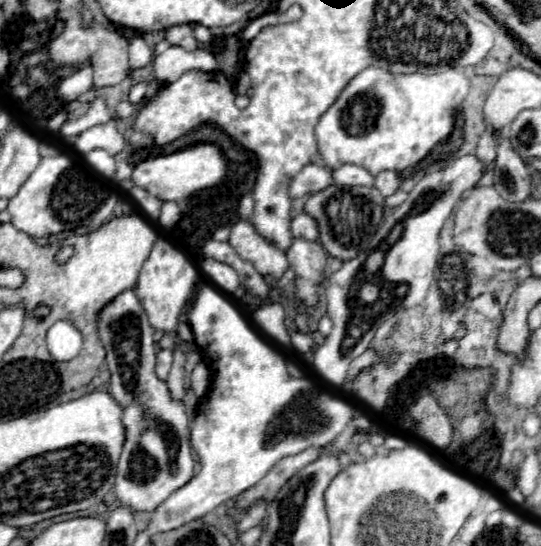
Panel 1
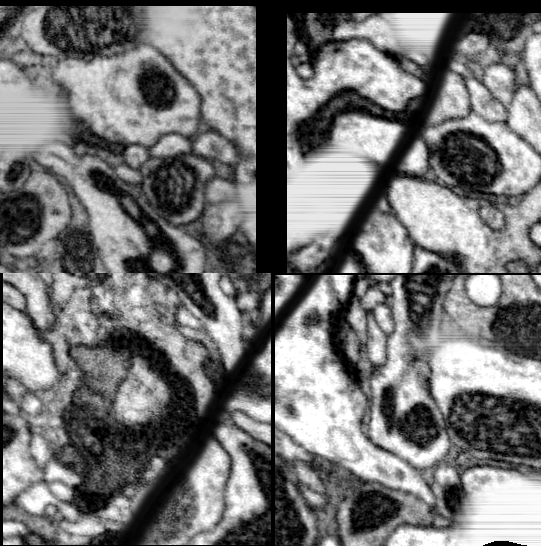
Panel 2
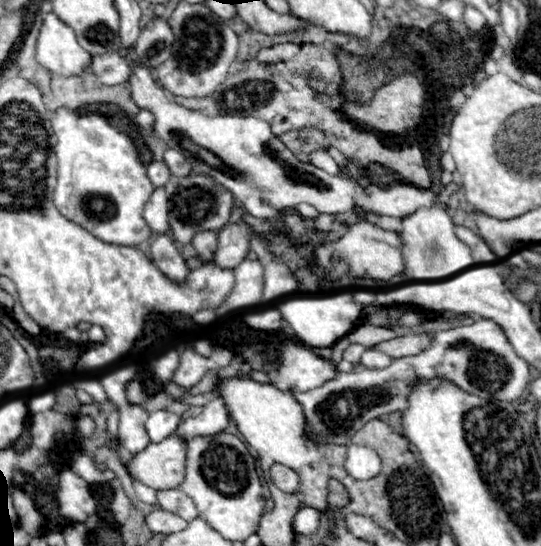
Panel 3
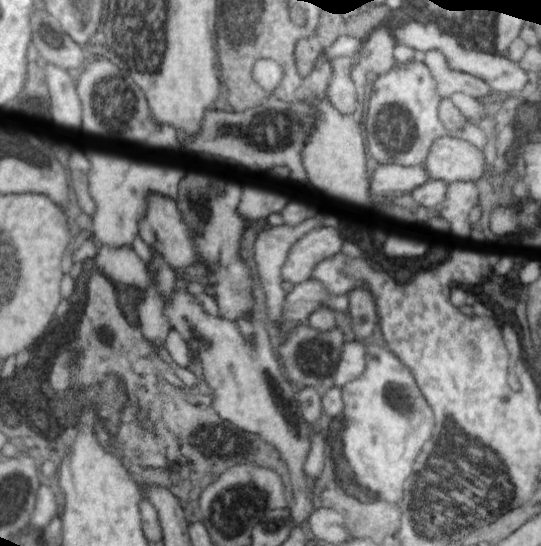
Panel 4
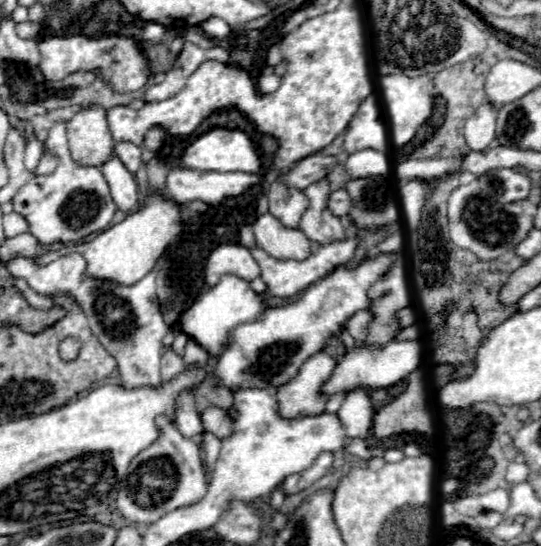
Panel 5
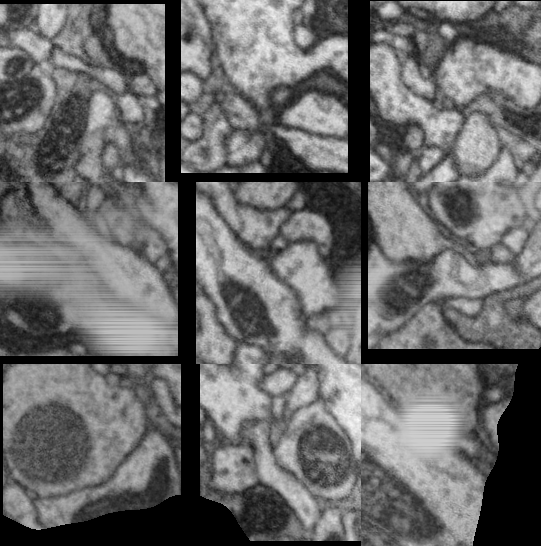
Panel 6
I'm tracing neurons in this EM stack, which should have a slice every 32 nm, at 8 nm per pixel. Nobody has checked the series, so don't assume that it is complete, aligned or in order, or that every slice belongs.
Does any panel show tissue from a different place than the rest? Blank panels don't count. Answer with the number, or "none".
none

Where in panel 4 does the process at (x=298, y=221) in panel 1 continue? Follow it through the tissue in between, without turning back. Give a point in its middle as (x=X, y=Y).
(x=321, y=319)

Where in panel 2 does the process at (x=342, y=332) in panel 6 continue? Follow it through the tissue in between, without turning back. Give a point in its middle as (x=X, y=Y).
(x=382, y=314)

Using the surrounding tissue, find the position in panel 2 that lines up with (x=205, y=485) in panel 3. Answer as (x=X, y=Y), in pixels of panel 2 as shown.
(x=476, y=135)

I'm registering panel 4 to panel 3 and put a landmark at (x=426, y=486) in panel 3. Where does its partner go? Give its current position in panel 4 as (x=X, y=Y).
(x=222, y=24)

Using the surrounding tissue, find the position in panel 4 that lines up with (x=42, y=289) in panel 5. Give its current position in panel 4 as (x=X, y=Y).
(x=332, y=65)

